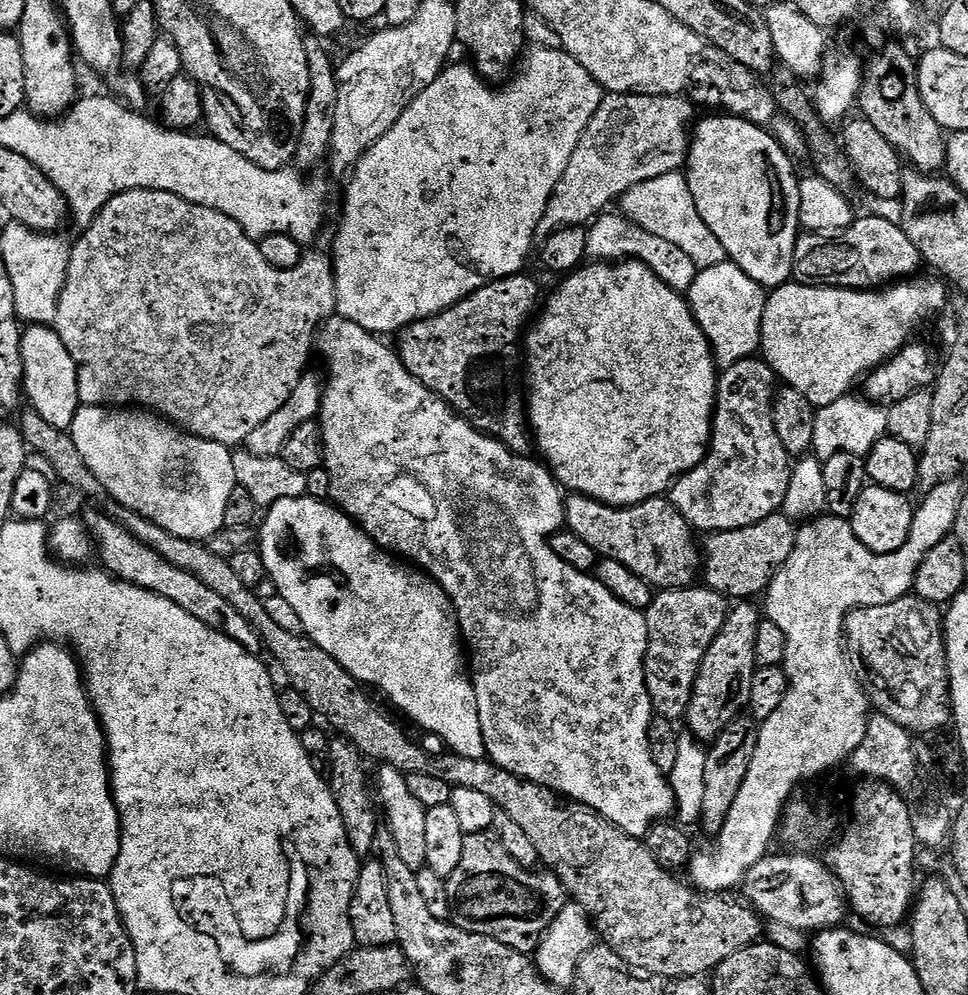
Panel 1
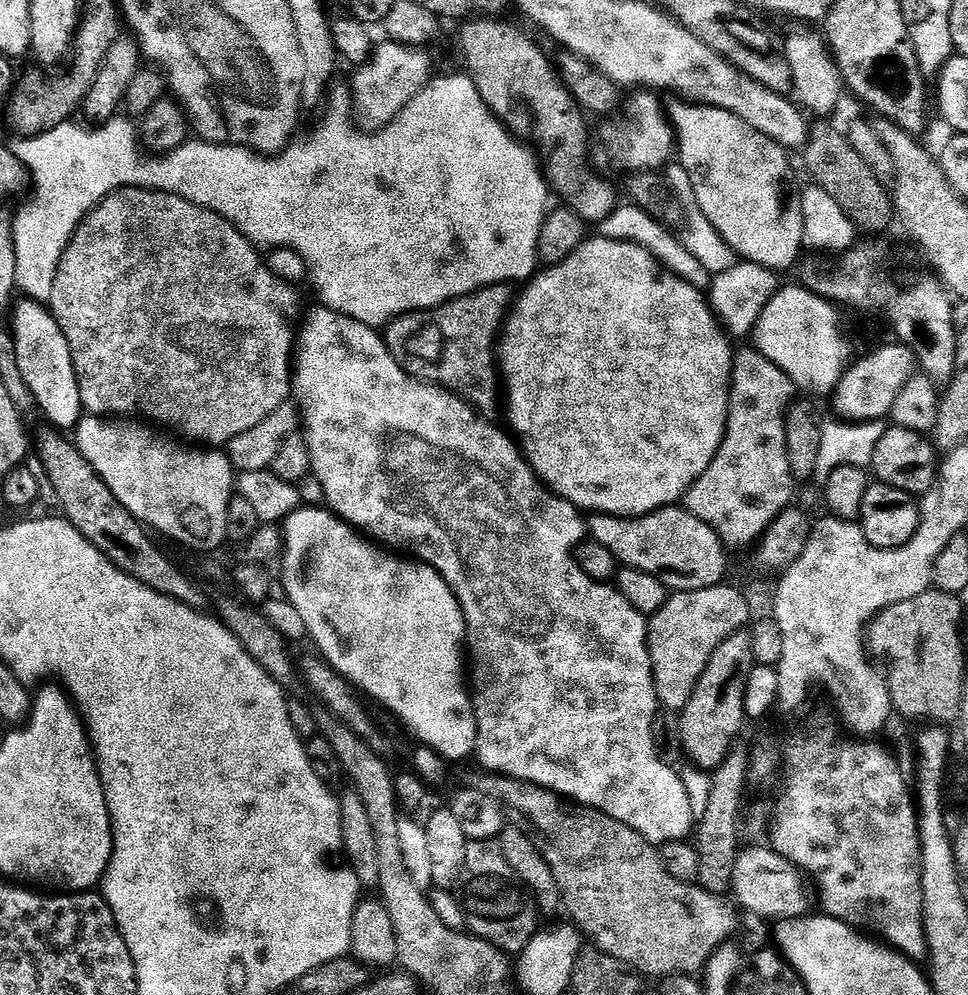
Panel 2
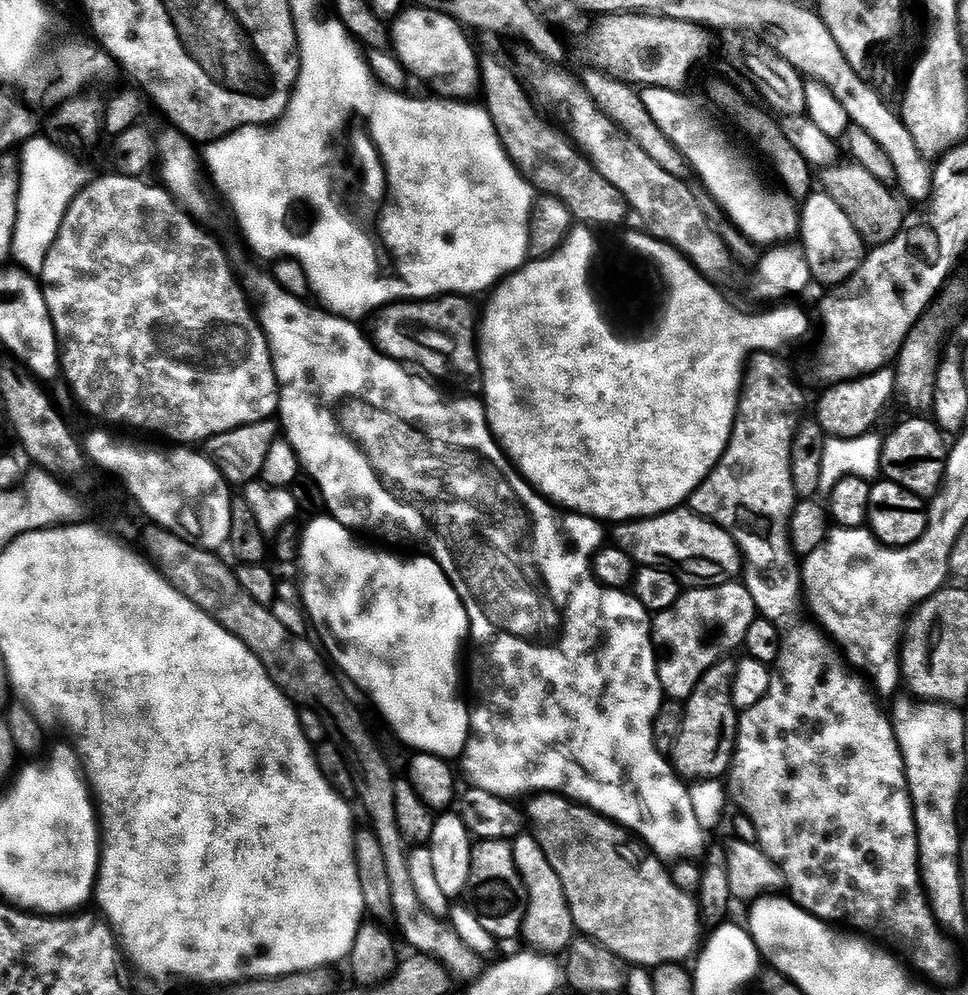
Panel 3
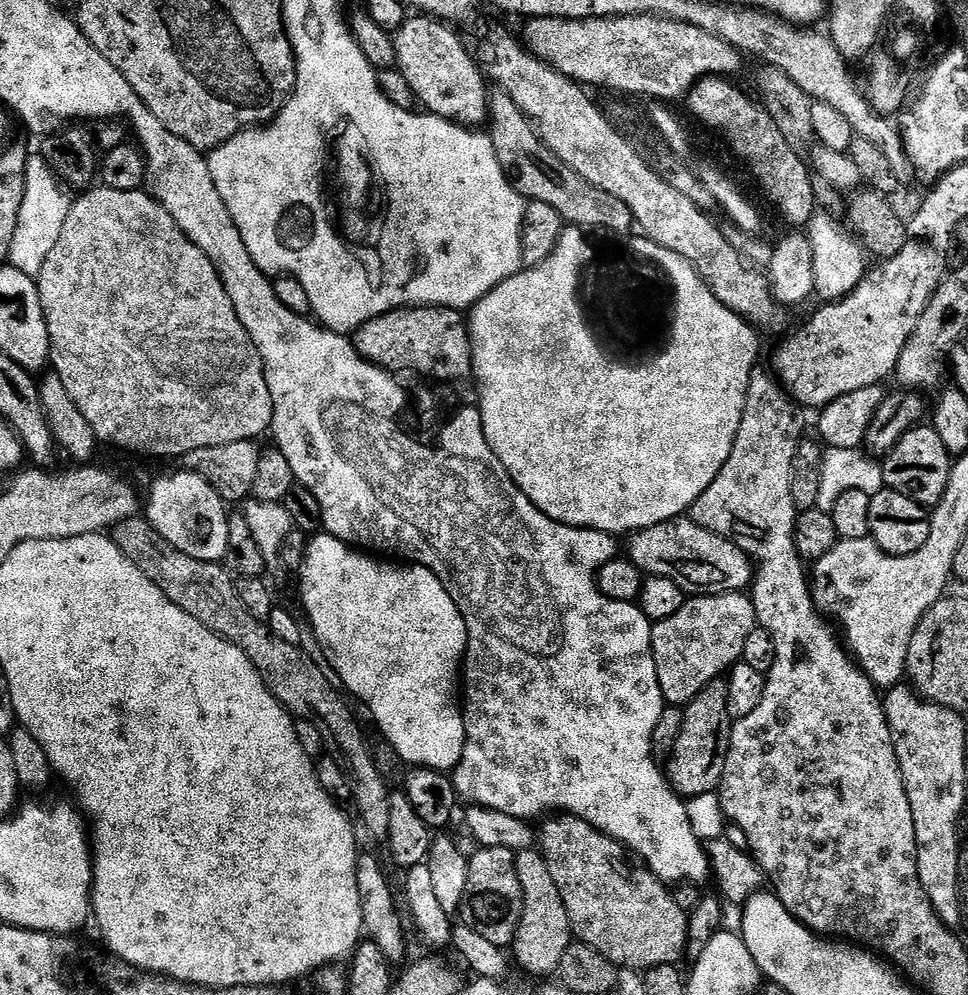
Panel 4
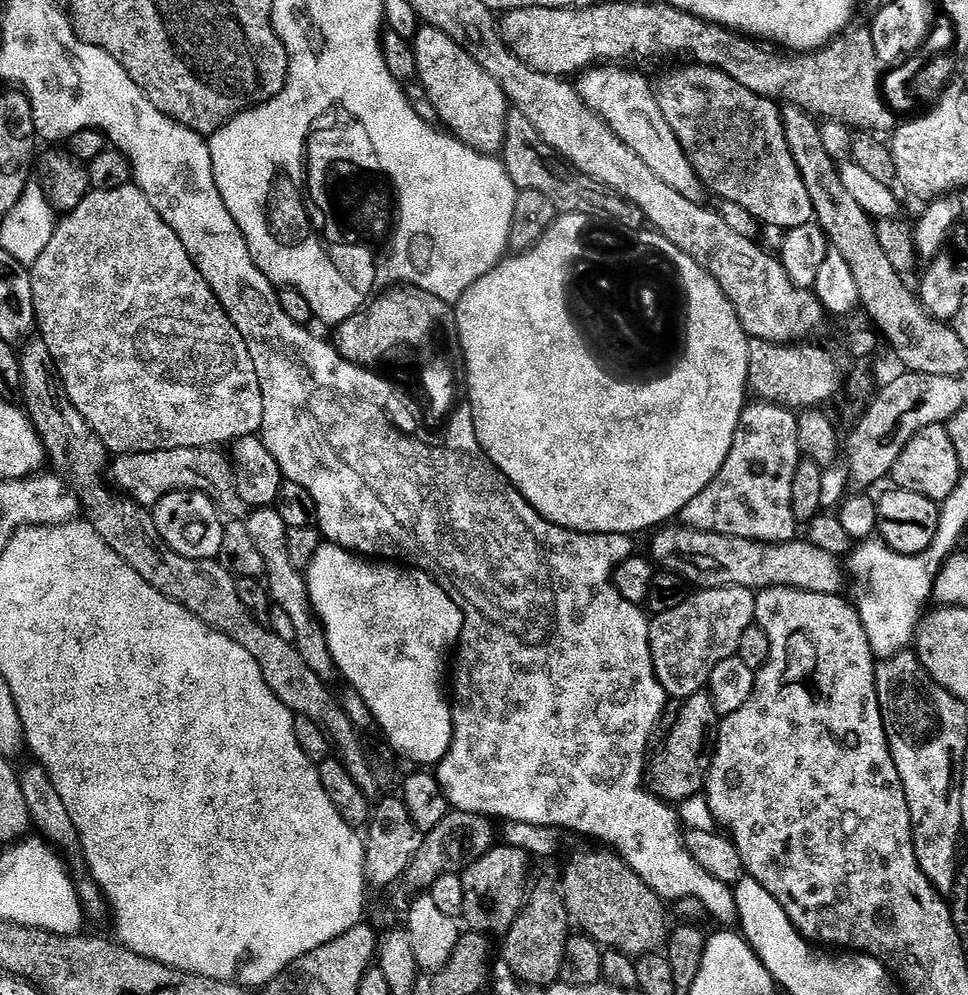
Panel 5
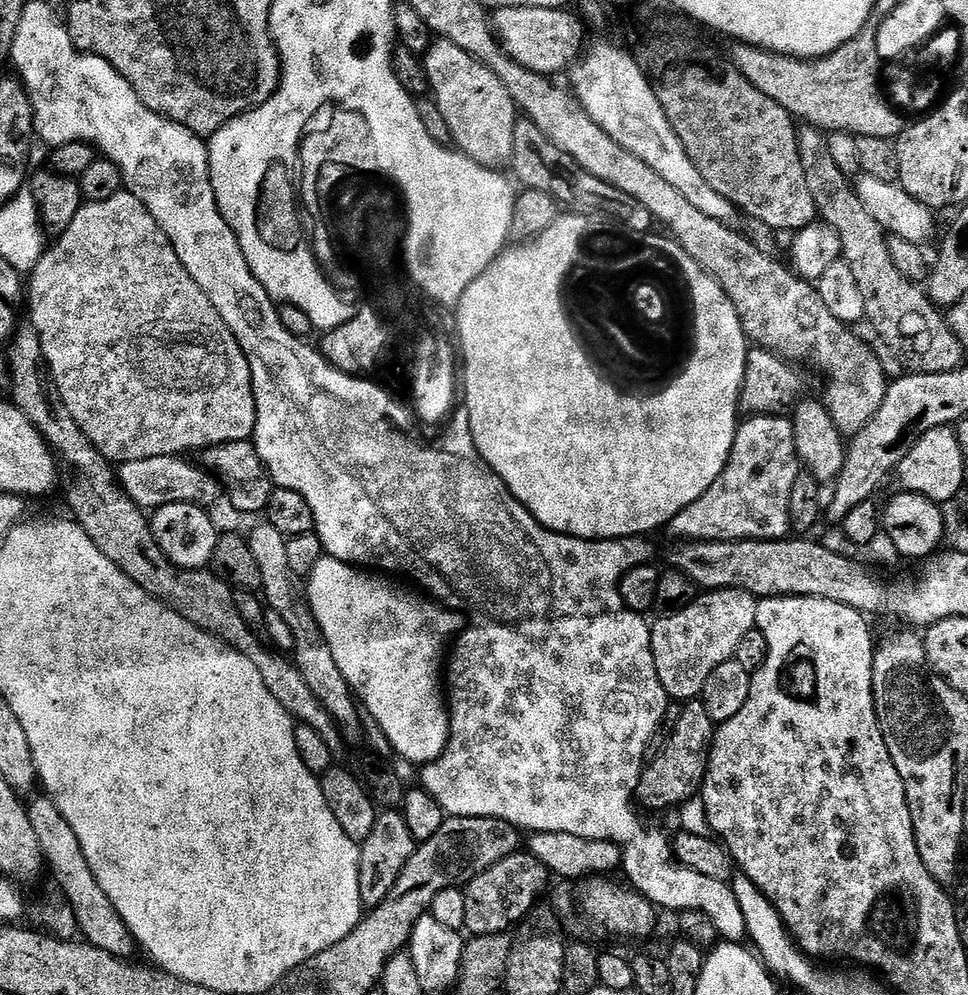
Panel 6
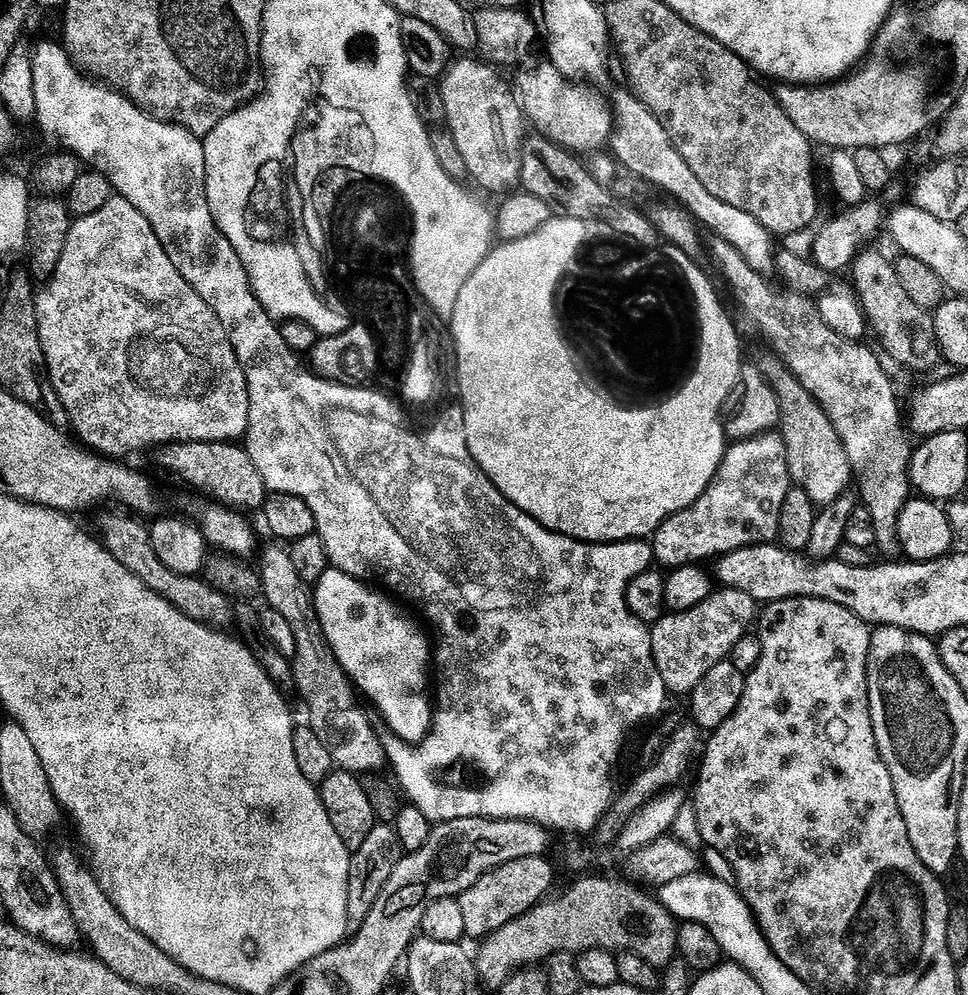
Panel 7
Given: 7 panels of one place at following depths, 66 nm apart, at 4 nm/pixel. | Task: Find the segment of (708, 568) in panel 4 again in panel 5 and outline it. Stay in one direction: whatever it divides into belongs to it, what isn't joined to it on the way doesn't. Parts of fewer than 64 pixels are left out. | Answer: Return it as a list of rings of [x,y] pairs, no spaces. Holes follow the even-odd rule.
[[[664,526],[655,533],[651,559],[663,571],[680,577],[697,589],[705,588],[800,588],[823,596],[834,596],[841,591],[846,572],[835,556],[818,550],[814,545],[797,538],[783,544],[757,544],[713,532],[700,532],[696,528]]]

